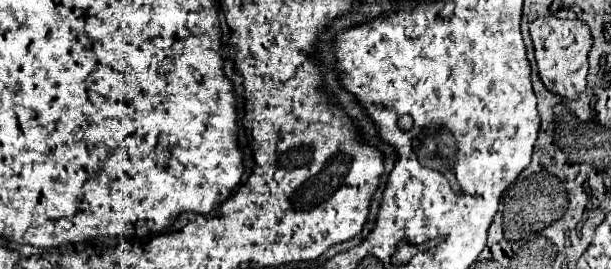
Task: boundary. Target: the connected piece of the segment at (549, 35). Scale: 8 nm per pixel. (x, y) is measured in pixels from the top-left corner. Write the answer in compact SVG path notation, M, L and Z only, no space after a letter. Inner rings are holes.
M539 16L531 24L531 38L535 46L535 60L543 84L563 96L577 98L587 86L587 54L591 50L591 32L581 20L561 20L555 16Z

